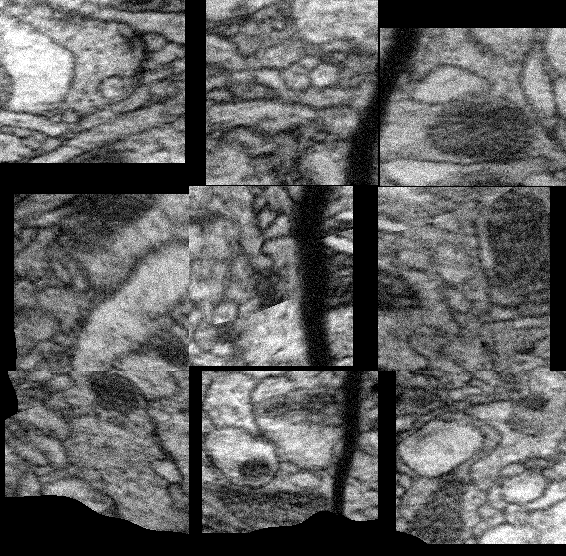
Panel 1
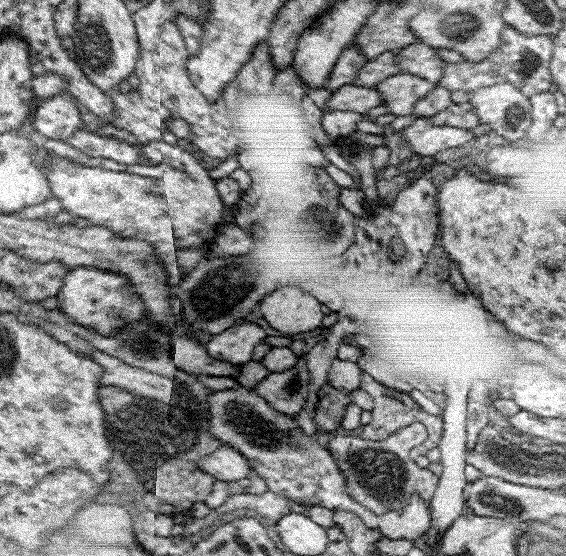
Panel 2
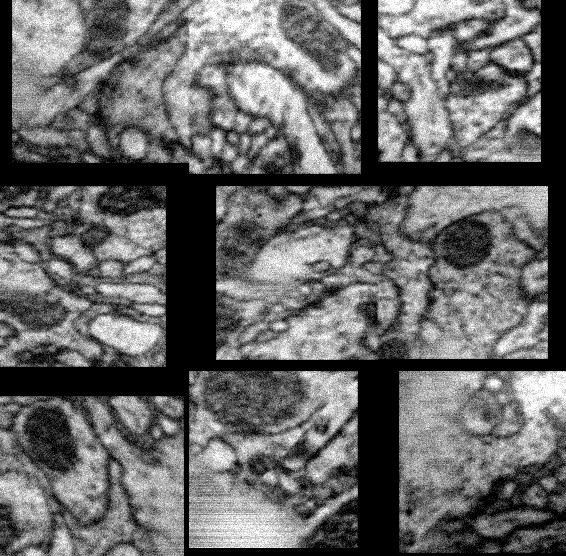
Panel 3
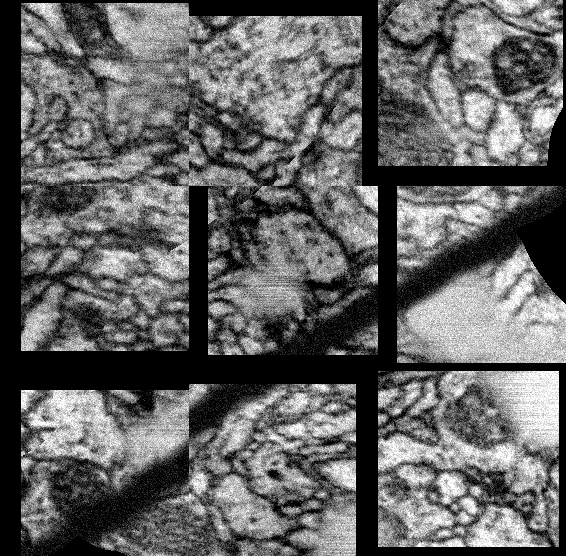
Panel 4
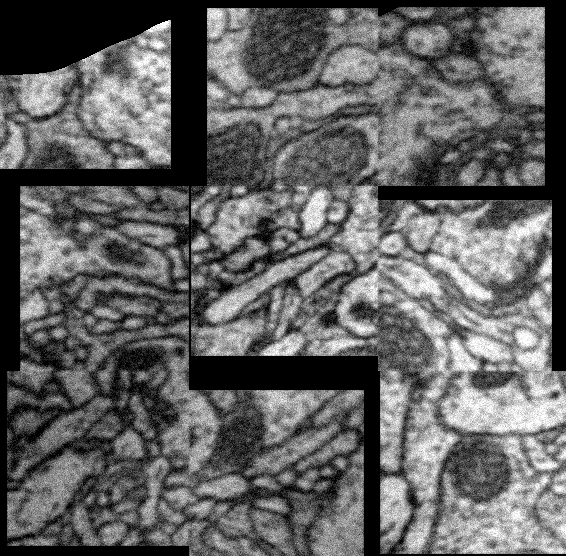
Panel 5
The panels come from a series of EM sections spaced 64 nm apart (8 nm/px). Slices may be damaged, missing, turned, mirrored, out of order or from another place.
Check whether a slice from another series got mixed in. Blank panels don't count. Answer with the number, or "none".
2

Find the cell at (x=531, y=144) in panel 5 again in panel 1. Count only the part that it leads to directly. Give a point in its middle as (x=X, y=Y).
(x=247, y=45)

